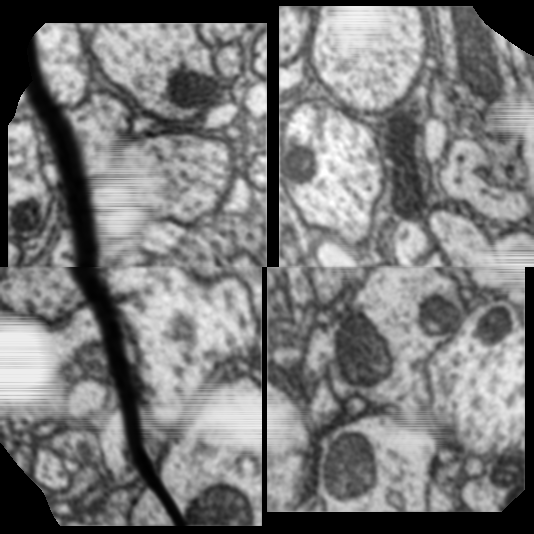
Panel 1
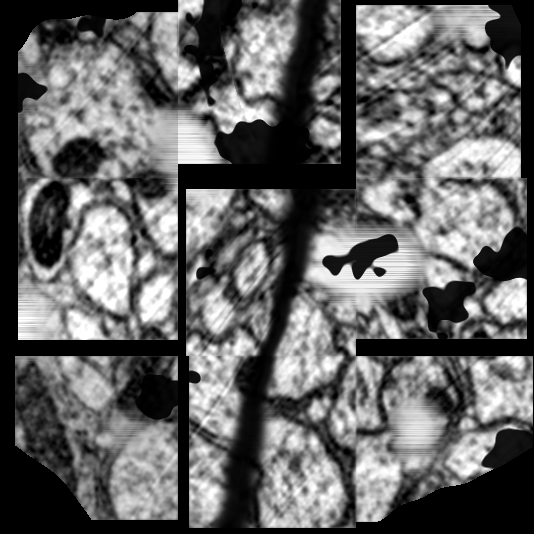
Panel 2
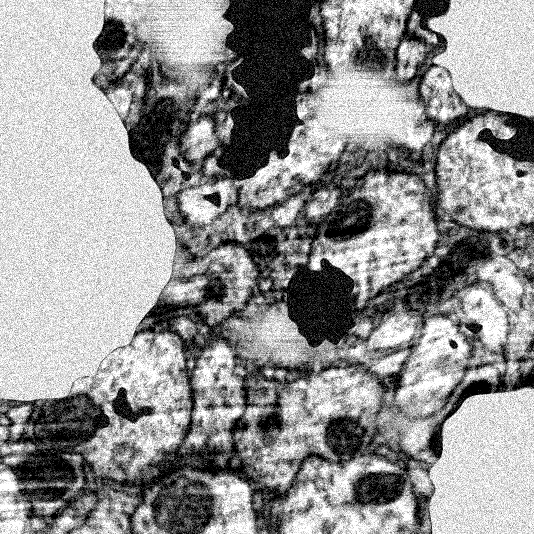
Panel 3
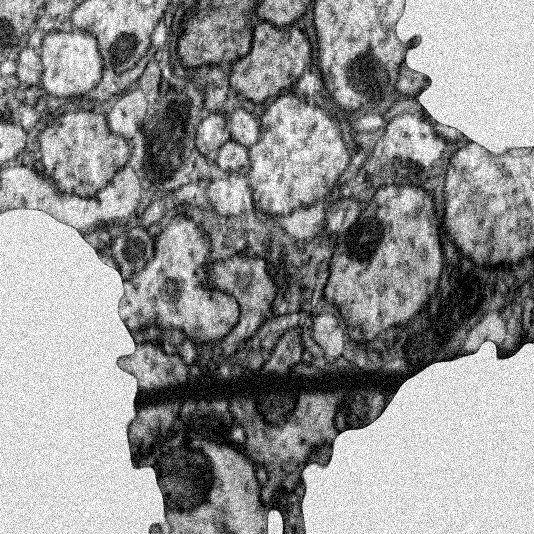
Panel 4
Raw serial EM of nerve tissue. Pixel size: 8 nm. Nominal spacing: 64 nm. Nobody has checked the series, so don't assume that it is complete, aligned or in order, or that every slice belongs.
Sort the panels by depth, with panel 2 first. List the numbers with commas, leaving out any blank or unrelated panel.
2, 3, 4, 1

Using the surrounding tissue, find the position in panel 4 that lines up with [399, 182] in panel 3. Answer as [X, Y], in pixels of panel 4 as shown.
[408, 199]

